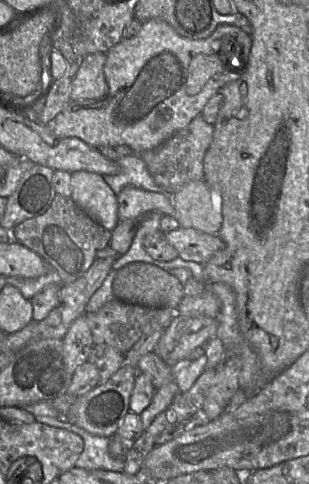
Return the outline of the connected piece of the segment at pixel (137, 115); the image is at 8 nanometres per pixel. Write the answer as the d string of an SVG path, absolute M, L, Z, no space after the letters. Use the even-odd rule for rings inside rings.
M150 19L142 23L140 31L135 36L122 38L120 42L108 50L104 64L104 75L109 87L107 96L100 100L71 99L64 109L47 125L57 137L78 137L96 148L124 144L128 145L134 153L143 154L159 147L177 131L186 127L193 118L202 114L203 108L212 95L218 93L226 83L240 78L242 70L247 65L251 45L251 35L234 25L220 24L207 38L191 39L179 35L164 20ZM225 38L235 46L233 51L228 53L226 63L218 55ZM235 52L240 53L242 58L237 65L232 66L231 59L228 57L235 54ZM201 53L216 54L221 69L205 83L198 93L189 95L186 91L189 64L195 55Z

